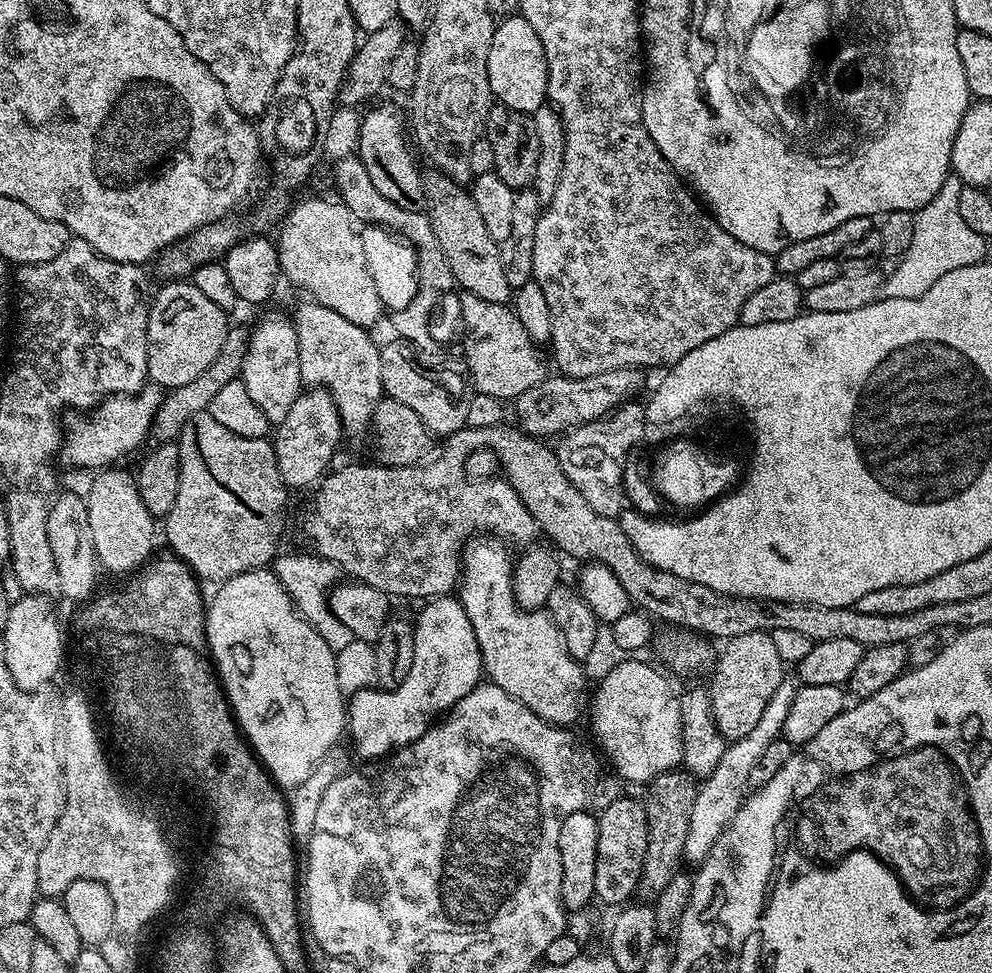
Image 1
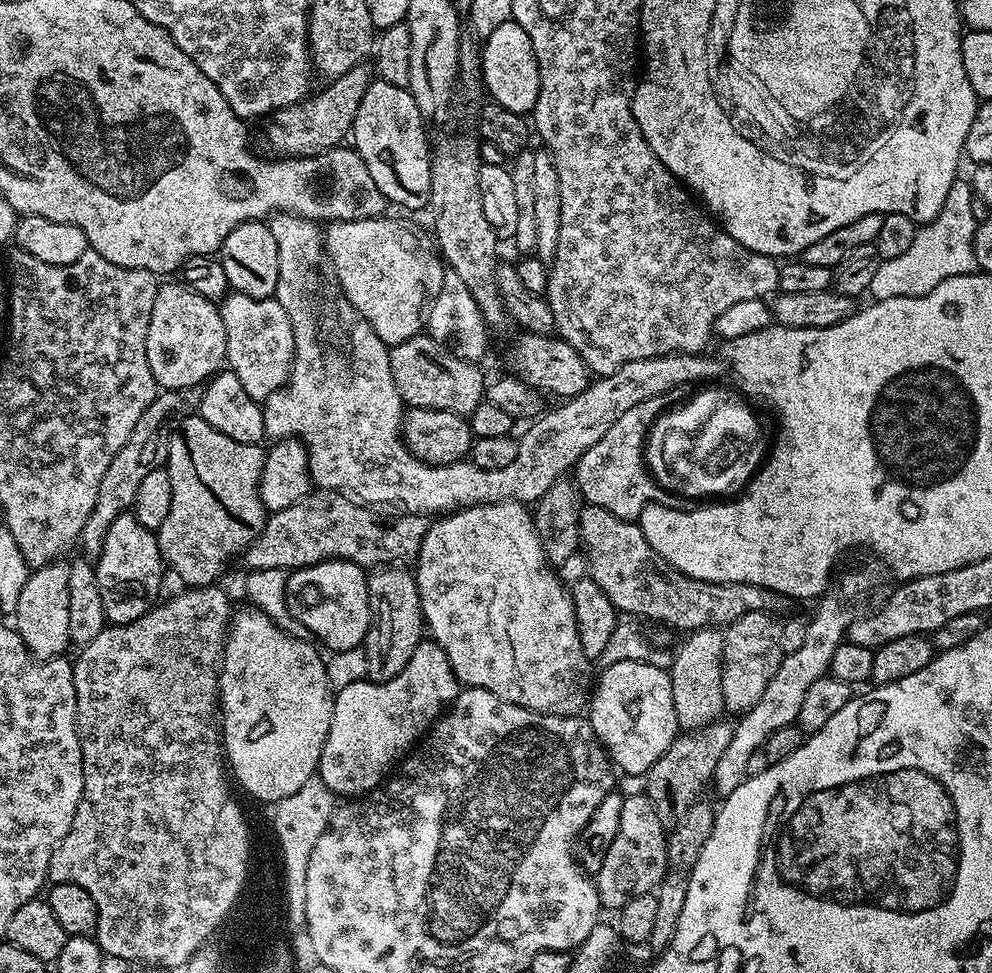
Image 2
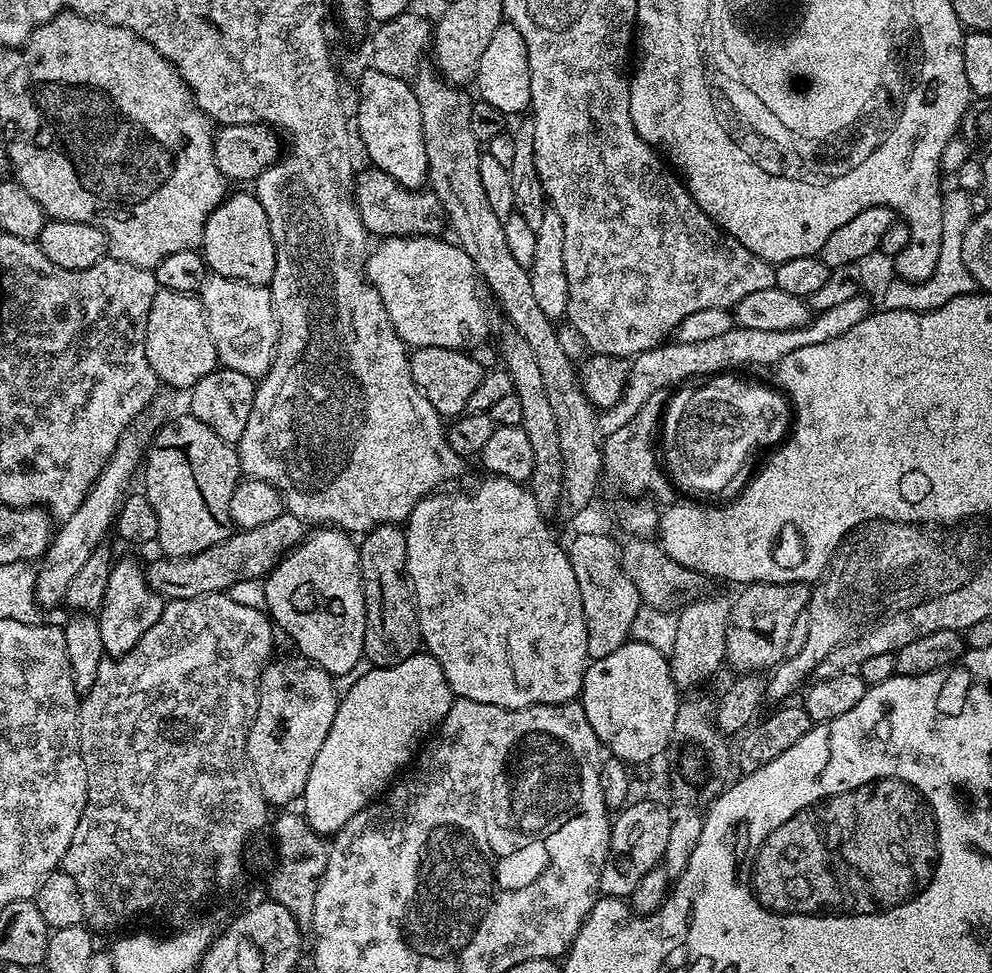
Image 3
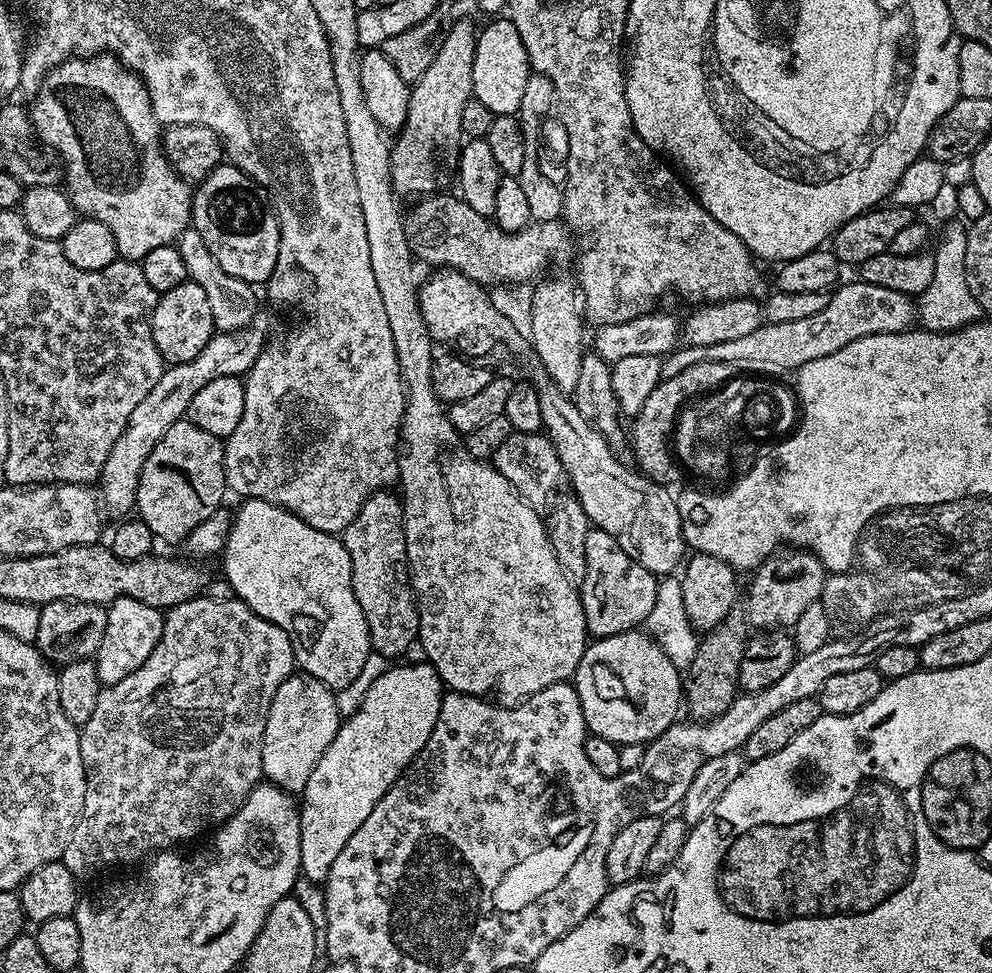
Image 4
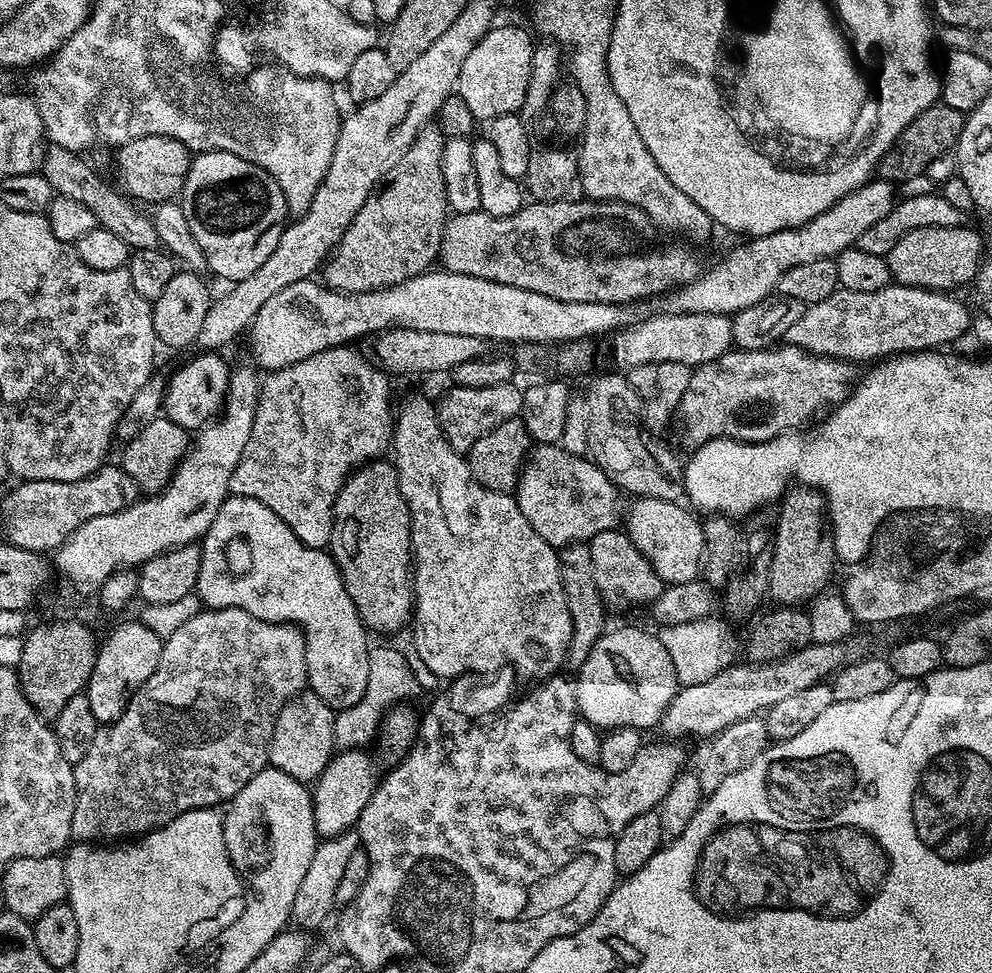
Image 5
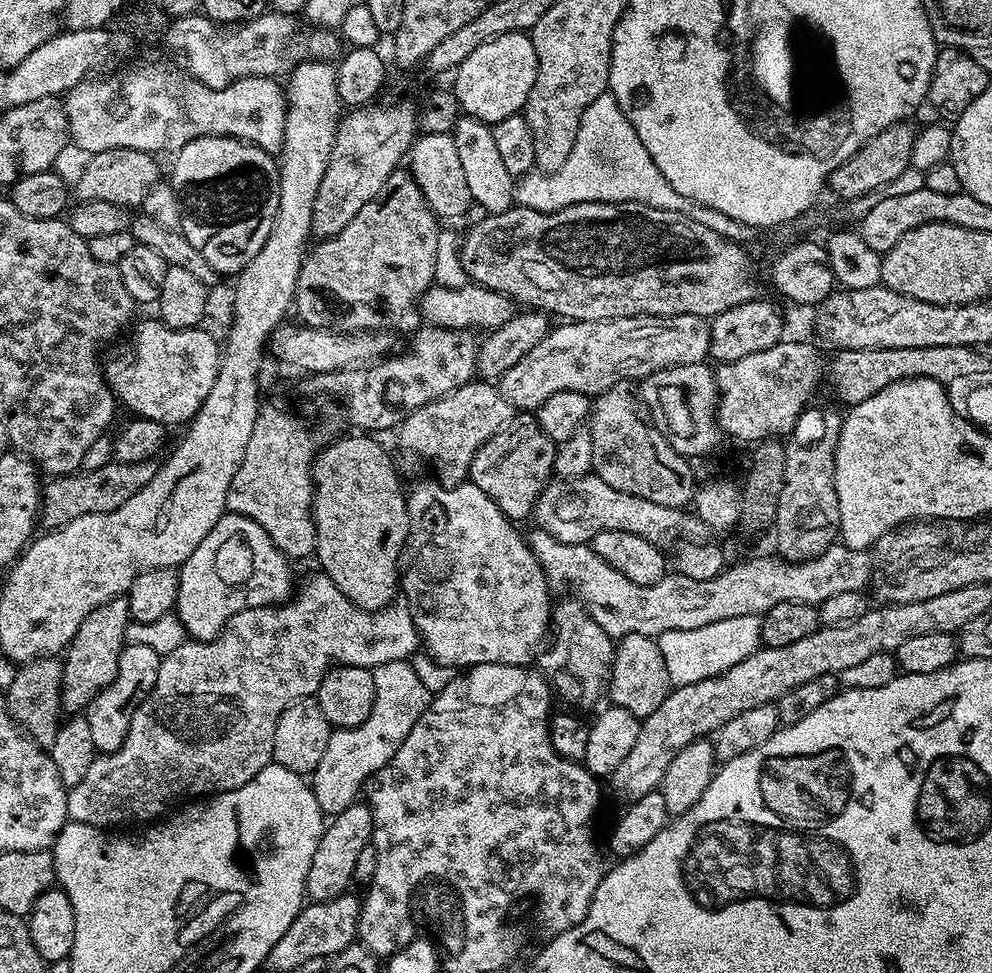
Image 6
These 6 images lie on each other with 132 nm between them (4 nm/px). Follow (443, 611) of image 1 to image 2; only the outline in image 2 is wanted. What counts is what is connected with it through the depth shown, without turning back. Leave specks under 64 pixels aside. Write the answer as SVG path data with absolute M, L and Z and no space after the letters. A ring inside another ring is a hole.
M424 638L414 650L402 674L381 684L374 684L365 678L339 689L332 702L330 730L326 734L326 742L320 755L318 777L321 782L340 798L360 798L379 789L385 783L393 765L403 760L413 748L417 747L418 741L440 719L461 688L462 685L456 679L454 670L446 658L446 650L442 650L442 646L438 646L435 640Z

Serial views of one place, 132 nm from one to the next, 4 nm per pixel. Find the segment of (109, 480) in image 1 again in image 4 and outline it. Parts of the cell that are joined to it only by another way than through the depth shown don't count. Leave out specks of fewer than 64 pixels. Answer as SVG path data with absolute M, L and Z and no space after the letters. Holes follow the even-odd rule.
M120 596L107 605L107 609L106 634L102 634L102 646L98 646L94 657L97 678L104 686L122 682L122 678L134 674L134 670L154 654L154 646L158 646L162 638L165 617L161 609L146 606L146 602L138 602L129 596Z

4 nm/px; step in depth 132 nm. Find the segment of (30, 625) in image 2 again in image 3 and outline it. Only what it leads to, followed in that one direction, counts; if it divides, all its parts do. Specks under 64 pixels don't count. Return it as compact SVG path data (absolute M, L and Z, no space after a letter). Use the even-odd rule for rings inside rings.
M163 398L148 403L124 432L110 462L94 482L92 489L88 491L82 506L78 506L78 510L74 510L74 514L70 514L70 518L55 529L52 545L44 553L36 569L36 603L41 609L46 610L54 607L55 604L58 606L64 604L64 595L70 582L74 582L74 574L82 570L82 565L85 564L86 558L90 558L92 551L105 543L104 535L113 529L120 504L129 491L128 479L135 472L137 475L138 467L145 459L146 449L169 416L168 404Z

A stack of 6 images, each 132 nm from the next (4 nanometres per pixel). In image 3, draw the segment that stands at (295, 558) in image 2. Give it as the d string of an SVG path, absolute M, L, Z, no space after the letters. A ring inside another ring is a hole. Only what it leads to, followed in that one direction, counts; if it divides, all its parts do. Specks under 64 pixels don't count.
M285 511L274 522L262 526L233 531L227 540L210 550L202 550L187 558L159 558L147 565L148 584L165 601L198 598L215 592L227 593L228 588L244 579L263 581L276 563L288 555L301 540L305 539L305 521Z

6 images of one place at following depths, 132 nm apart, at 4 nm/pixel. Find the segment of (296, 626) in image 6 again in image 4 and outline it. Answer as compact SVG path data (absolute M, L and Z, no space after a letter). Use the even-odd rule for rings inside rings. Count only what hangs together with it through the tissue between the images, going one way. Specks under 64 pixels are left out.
M201 594L194 600L187 600L178 606L167 609L164 617L164 629L162 630L162 638L158 642L158 646L154 646L154 654L150 654L150 658L146 658L146 662L142 662L142 666L138 666L138 670L134 670L134 674L130 674L126 678L122 678L122 682L110 684L101 687L98 694L97 706L94 707L94 714L90 715L87 722L80 728L80 749L82 750L82 766L84 767L84 777L86 778L86 802L84 803L84 813L80 815L80 821L74 826L74 834L70 834L70 842L66 846L62 863L66 866L66 870L70 870L70 874L74 874L78 878L84 876L96 876L103 868L112 868L115 864L132 864L143 861L149 854L155 854L161 850L167 849L169 845L176 846L179 840L192 840L195 836L200 836L203 832L211 833L213 830L224 824L235 812L246 802L246 798L252 793L252 789L261 783L264 767L262 766L262 738L266 730L266 718L270 710L270 702L274 698L274 694L278 694L278 686L282 686L282 682L286 682L286 678L293 675L294 669L297 667L296 659L292 653L292 646L288 642L286 630L282 630L282 626L274 626L274 622L270 622L266 618L256 616L254 610L250 610L241 600L233 599L226 602L212 601L206 595Z

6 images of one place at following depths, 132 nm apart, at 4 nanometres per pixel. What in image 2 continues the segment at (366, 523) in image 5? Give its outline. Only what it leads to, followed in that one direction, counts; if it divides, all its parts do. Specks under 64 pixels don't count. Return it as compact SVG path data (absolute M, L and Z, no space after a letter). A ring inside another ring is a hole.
M381 566L371 569L367 577L372 621L362 647L368 667L367 679L374 684L381 684L406 670L414 650L425 635L426 625L416 577L407 567Z

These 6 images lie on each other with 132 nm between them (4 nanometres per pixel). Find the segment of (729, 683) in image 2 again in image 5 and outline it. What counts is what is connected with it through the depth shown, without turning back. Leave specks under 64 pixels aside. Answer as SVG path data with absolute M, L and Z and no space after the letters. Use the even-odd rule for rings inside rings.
M792 486L784 493L778 507L780 507L780 516L778 512L774 520L772 565L768 571L768 596L776 599L775 603L780 606L800 606L819 596L829 587L828 579L832 576L832 567L837 567L838 564L836 547L826 519L826 501L823 492L815 488Z

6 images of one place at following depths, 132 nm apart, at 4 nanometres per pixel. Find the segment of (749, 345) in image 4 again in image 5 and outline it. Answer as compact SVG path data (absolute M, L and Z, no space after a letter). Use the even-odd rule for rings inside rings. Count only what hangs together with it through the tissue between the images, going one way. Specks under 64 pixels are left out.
M895 282L873 293L858 293L839 287L834 294L830 294L830 298L807 305L802 318L798 318L794 326L790 326L786 340L795 348L813 352L816 356L829 356L835 360L853 362L876 362L881 358L906 352L940 350L945 346L955 345L956 339L969 331L974 320L973 313L968 313L967 306L952 296L955 295L948 292L931 292L929 288L911 288Z

